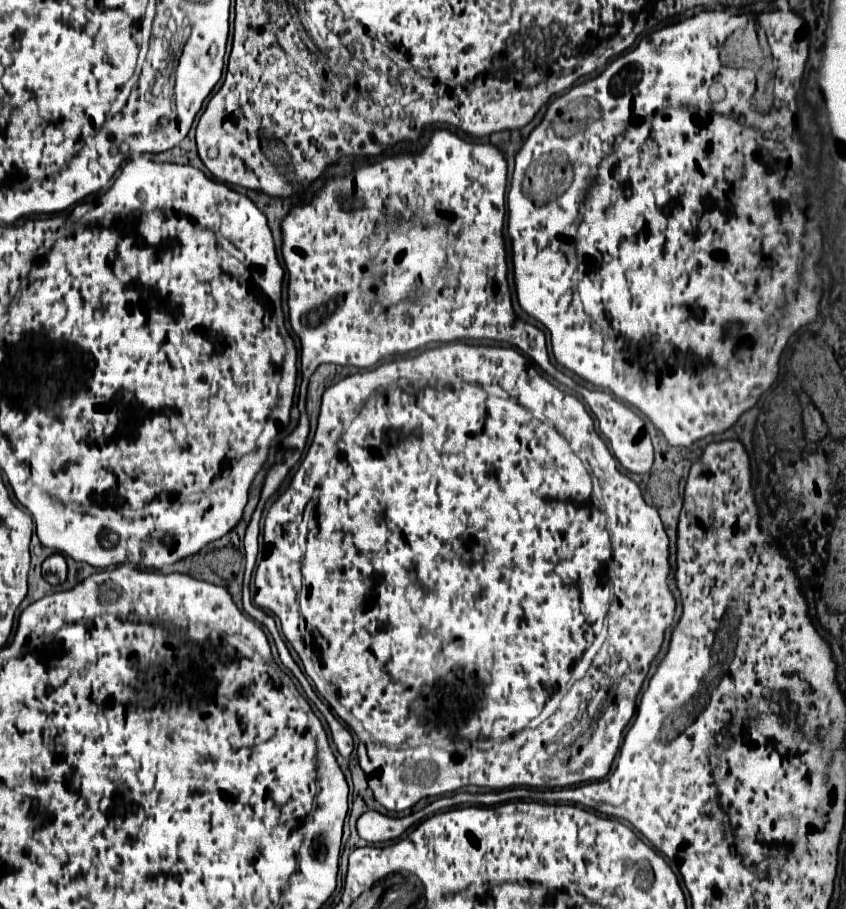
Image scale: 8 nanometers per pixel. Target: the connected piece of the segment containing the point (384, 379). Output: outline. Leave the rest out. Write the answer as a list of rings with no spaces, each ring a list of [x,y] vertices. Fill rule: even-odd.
[[[435,343],[402,355],[387,356],[374,368],[361,369],[364,371],[341,379],[323,393],[313,443],[289,487],[265,517],[263,539],[267,543],[267,555],[257,565],[255,603],[279,617],[283,635],[301,657],[305,673],[339,719],[359,737],[359,765],[367,775],[375,799],[385,809],[405,811],[423,797],[439,797],[465,785],[489,789],[555,789],[603,779],[621,747],[623,729],[635,713],[635,697],[647,677],[649,663],[659,653],[663,633],[673,621],[675,601],[667,589],[669,539],[657,509],[647,505],[639,485],[617,469],[615,457],[595,433],[593,419],[583,403],[553,387],[537,373],[532,361],[529,363],[523,353],[511,347]],[[585,463],[591,465],[591,473],[601,483],[605,511],[593,505],[593,485]],[[313,499],[315,513],[307,529],[305,549],[301,549],[299,525],[307,503]],[[609,509],[615,545],[611,543],[607,523]],[[603,619],[604,633],[595,639]]]

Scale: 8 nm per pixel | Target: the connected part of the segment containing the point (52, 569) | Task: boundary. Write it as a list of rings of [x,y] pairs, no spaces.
[[[51,555],[43,561],[43,579],[51,585],[61,585],[67,579],[67,563],[63,555]]]

